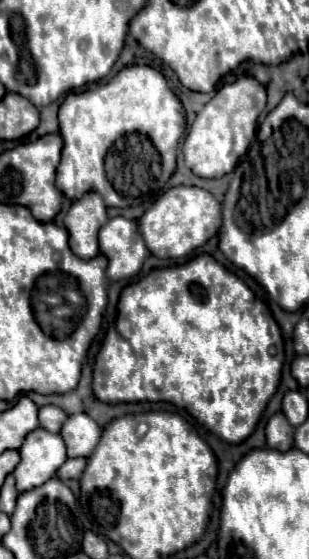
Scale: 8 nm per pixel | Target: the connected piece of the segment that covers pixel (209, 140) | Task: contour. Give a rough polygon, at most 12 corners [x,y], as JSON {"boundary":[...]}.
{"boundary":[[242,75],[198,113],[182,153],[198,177],[234,171],[266,87]]}

